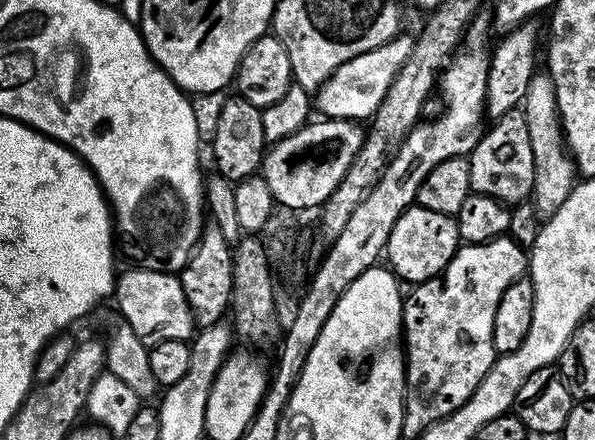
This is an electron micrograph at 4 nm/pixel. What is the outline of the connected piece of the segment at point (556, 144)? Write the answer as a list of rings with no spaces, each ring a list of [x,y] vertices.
[[[537,70],[531,77],[530,85],[522,103],[524,122],[530,135],[531,154],[534,156],[534,184],[532,185],[532,203],[537,215],[547,220],[558,212],[566,196],[575,186],[578,171],[571,155],[564,145],[563,126],[557,110],[557,96],[553,78],[546,70]]]

